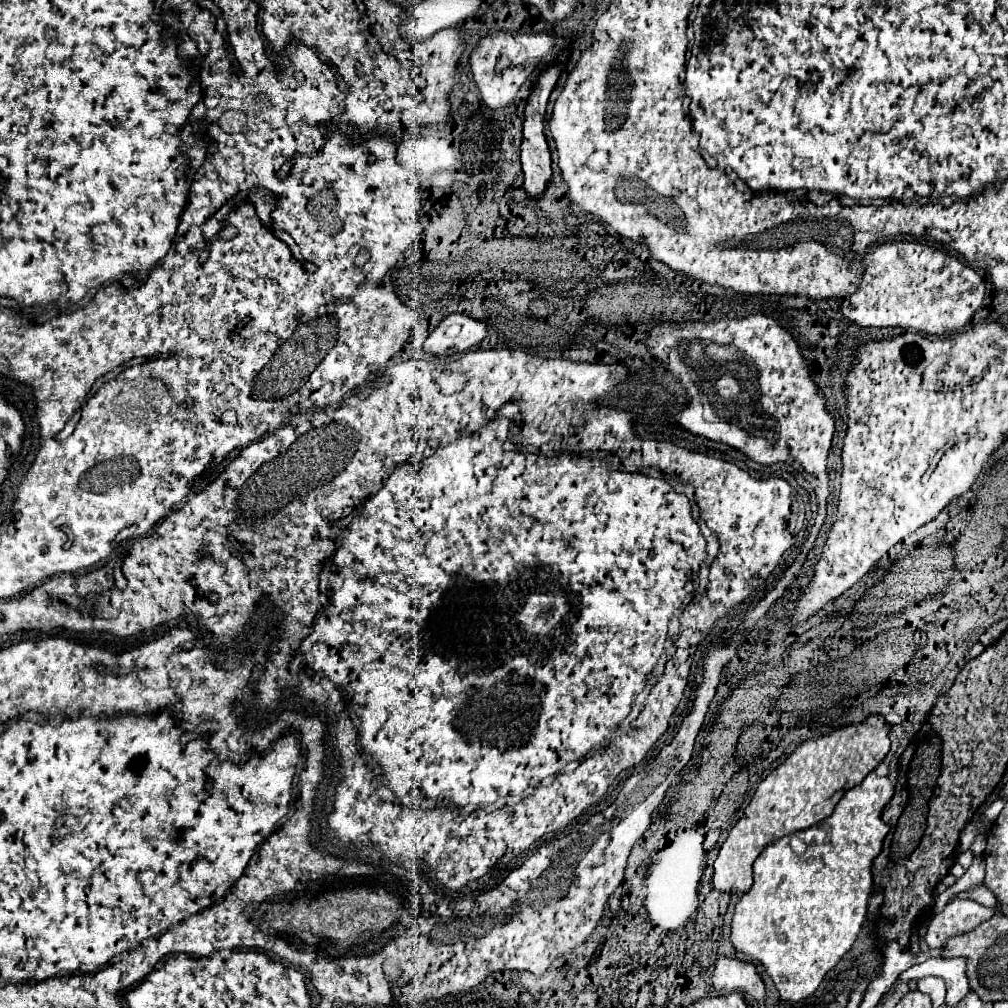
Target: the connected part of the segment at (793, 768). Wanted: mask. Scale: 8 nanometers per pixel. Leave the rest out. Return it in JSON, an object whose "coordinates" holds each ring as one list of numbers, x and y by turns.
{"coordinates":[[869,715,861,723,851,723,829,735,803,741,789,759,761,781,743,817,721,845,713,863,713,887,719,891,749,891,753,883,753,861,767,843,827,819,843,793,861,783,889,753,889,729,891,725,883,715]]}

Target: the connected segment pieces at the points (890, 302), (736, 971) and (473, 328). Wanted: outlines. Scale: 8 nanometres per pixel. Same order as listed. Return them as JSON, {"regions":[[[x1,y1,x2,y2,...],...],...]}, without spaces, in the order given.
{"regions":[[[901,239,901,241,881,243,873,247,873,251,867,253,861,259,861,263,863,263,863,277,857,289,841,303,841,313,851,323,857,323,861,327,905,327,905,329,909,327,913,331,925,331,933,335,955,333,981,307,983,295,985,295,983,279,975,269,919,241]],[[717,957,713,971,713,987,723,993,749,993,757,1001,765,999,765,985,757,975,755,965,733,957]],[[461,313,447,315,421,343,421,349,431,355,451,355,467,351,487,335,487,325]]]}

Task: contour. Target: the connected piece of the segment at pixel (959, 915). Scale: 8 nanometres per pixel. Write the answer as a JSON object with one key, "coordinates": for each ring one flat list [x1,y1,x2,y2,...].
{"coordinates":[[953,899,951,903,945,905,941,913,937,913,931,919,925,933,925,943,931,949,939,949,951,935,971,931,979,923,991,919,991,915,993,915,993,909,989,907,983,907,967,899]]}

